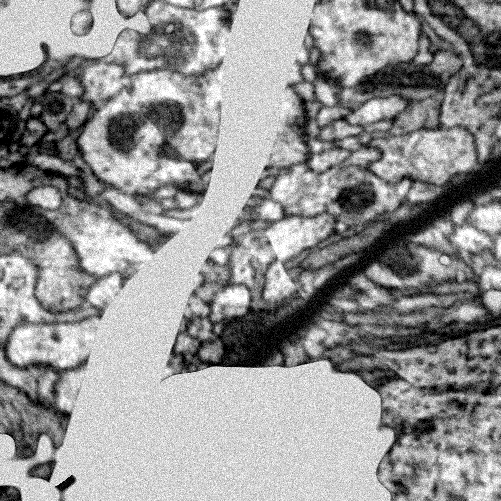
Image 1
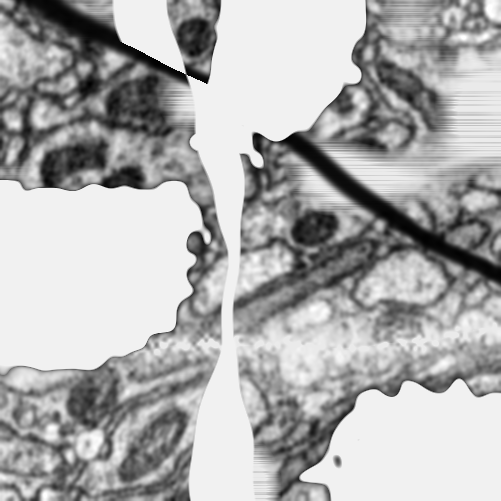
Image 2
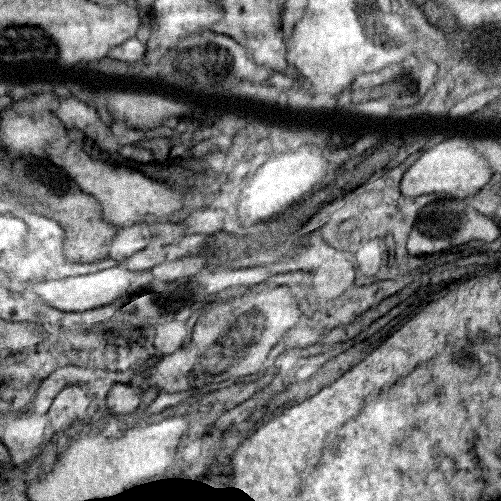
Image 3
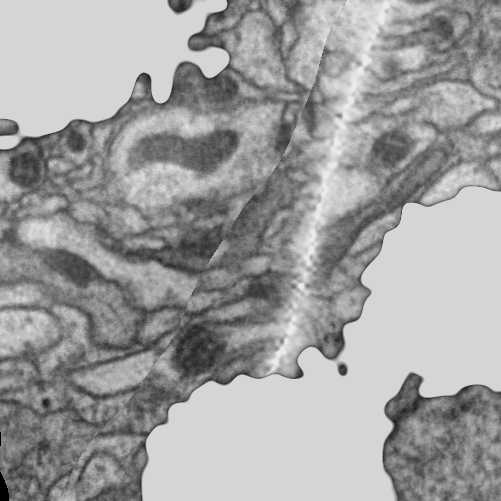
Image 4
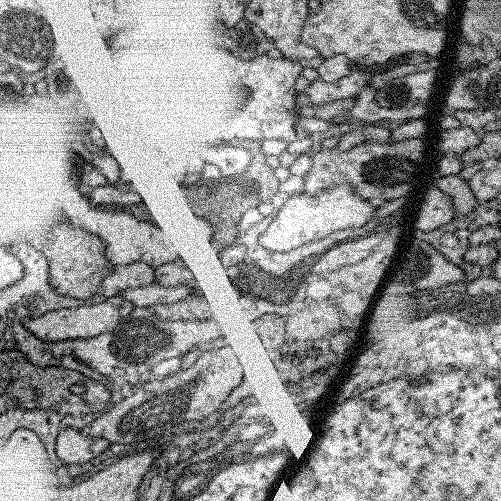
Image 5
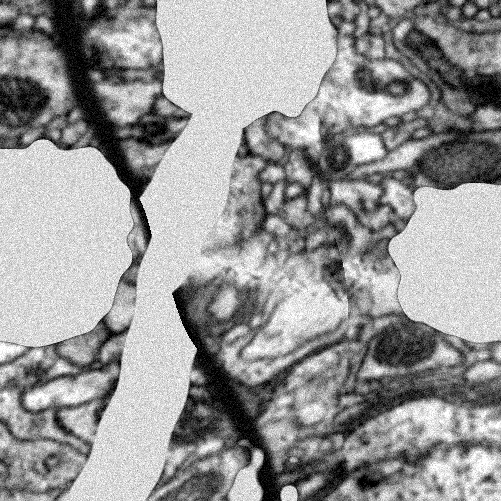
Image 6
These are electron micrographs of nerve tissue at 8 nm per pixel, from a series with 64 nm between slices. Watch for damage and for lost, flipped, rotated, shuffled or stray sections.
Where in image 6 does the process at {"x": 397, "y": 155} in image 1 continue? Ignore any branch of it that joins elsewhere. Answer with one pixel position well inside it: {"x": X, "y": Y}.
{"x": 403, "y": 201}

